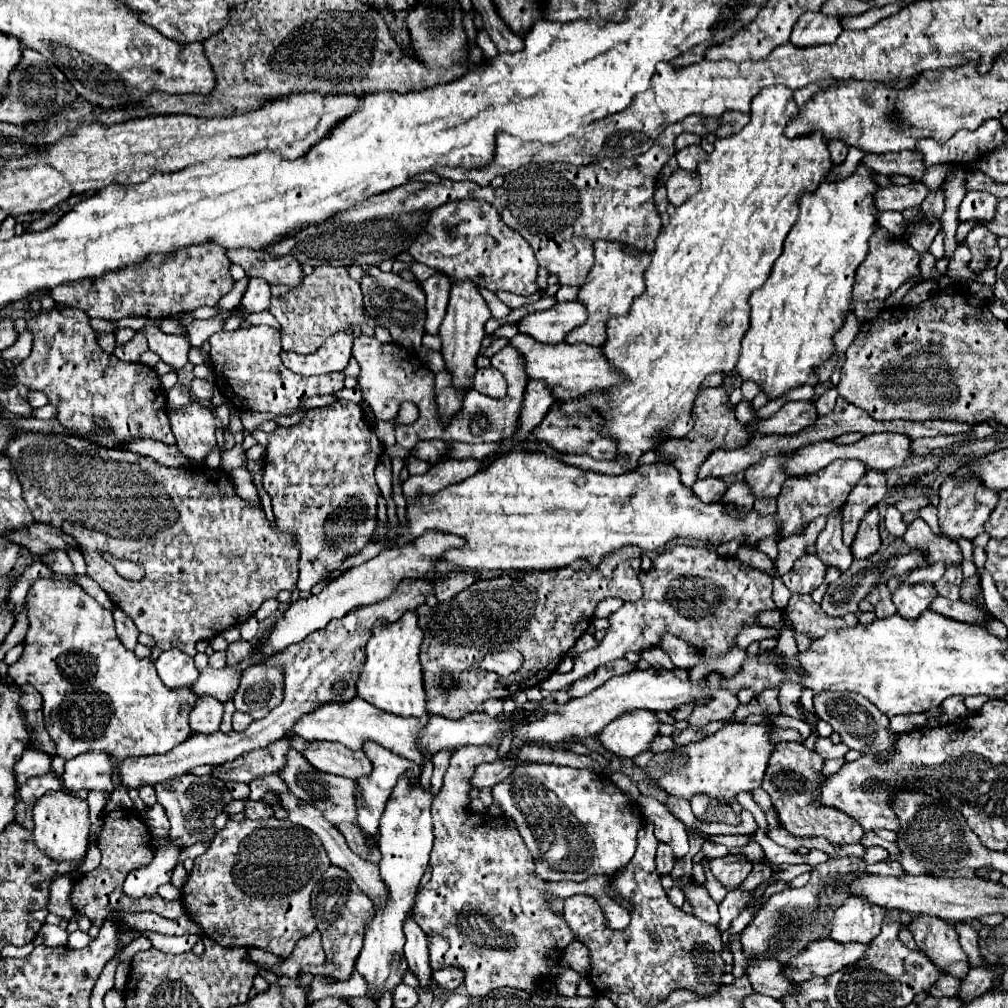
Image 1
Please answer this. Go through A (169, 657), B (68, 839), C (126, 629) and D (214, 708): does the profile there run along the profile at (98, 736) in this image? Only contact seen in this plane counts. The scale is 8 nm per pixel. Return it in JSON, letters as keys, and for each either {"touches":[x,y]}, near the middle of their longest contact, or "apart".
{"A":{"touches":[164,683]},"B":"apart","C":{"touches":[117,634]},"D":{"touches":[189,716]}}

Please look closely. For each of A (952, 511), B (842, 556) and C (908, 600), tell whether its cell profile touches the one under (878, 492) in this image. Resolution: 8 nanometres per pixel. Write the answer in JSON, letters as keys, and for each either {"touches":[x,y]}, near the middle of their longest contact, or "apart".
{"A":"apart","B":{"touches":[842,534]},"C":"apart"}

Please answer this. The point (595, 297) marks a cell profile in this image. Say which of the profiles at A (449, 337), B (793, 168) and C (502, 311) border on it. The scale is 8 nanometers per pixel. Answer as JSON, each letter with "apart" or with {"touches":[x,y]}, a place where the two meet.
{"A":"apart","B":{"touches":[632,301]},"C":"apart"}

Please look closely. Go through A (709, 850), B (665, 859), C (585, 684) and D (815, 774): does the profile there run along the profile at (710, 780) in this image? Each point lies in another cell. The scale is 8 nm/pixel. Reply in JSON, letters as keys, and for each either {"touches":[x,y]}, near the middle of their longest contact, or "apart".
{"A":"apart","B":"apart","C":"apart","D":{"touches":[767,765]}}

